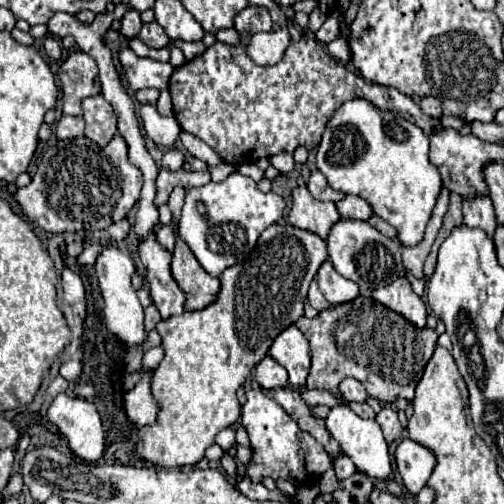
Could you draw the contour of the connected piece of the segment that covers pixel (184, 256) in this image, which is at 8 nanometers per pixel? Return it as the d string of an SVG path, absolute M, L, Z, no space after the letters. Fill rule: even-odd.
M177 237L175 249L173 249L173 261L171 261L171 273L179 287L183 289L187 303L187 311L197 311L207 305L211 305L217 299L217 293L221 289L221 283L217 277L211 277L195 259L195 255L189 251L187 243Z

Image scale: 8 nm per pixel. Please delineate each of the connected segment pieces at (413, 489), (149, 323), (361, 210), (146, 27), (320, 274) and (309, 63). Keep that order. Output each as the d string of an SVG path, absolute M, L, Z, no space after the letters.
M403 439L395 451L395 463L407 491L411 495L417 495L425 487L429 475L433 473L437 459L427 447L411 439Z
M152 303L149 307L144 309L144 325L145 331L149 333L159 321L161 321L161 315L155 305Z
M345 195L345 199L337 203L337 209L343 219L367 221L373 215L373 209L369 207L369 203L365 203L365 199L361 199L357 195Z
M153 21L153 23L143 23L141 31L137 33L137 39L141 39L145 45L155 47L155 49L167 47L167 45L171 43L171 39L167 37L167 33L163 31L163 27L161 27L157 21Z
M329 259L319 267L317 271L317 281L319 281L319 289L321 293L325 295L325 299L331 303L331 305L339 305L339 303L347 303L347 301L353 301L357 295L359 295L359 287L341 277L333 263L329 263Z
M247 7L235 17L235 29L241 35L241 43L237 47L227 43L215 43L211 45L201 57L195 57L191 61L185 61L181 67L177 67L169 81L169 93L173 99L173 115L179 121L183 131L189 131L191 135L203 139L209 147L213 147L223 161L227 163L255 163L261 157L273 157L281 151L293 153L297 145L305 145L307 149L313 149L319 145L321 135L325 131L327 121L335 113L335 109L355 97L365 97L375 107L383 111L393 111L399 117L405 117L419 125L427 135L437 131L441 127L439 119L433 119L421 111L413 99L393 87L383 87L375 83L367 83L359 75L329 75L329 67L333 59L323 45L313 35L303 35L299 43L291 43L283 55L283 59L277 65L261 67L253 63L247 55L247 45L251 37L259 31L275 31L277 25L273 25L269 11L265 7Z

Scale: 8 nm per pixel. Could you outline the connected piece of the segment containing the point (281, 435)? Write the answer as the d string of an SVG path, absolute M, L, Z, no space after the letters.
M261 389L247 391L247 403L243 405L241 421L249 433L253 449L253 459L247 465L247 475L255 483L259 483L263 477L283 477L297 485L297 481L305 483L307 479L313 479L333 467L331 457L325 453L325 449L309 433L301 431L299 425Z

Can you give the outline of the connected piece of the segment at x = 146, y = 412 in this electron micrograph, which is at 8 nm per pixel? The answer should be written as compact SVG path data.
M151 371L143 373L135 389L127 391L123 397L127 417L135 425L149 425L157 417L157 401L153 399L149 387L151 387Z

